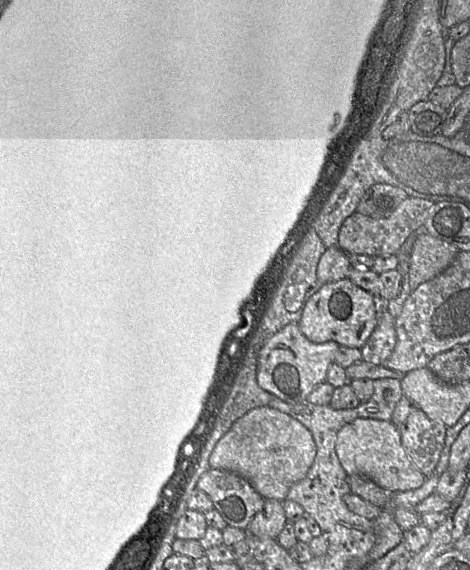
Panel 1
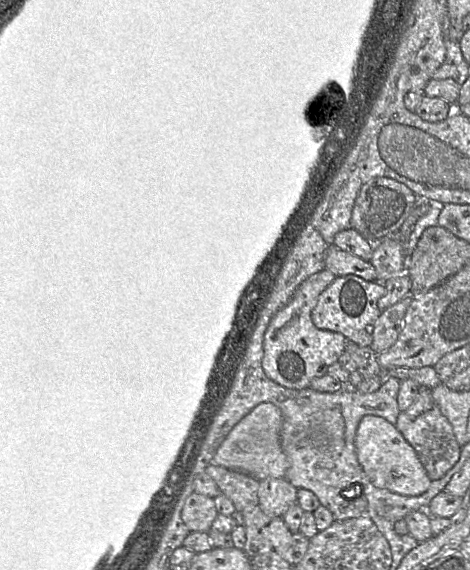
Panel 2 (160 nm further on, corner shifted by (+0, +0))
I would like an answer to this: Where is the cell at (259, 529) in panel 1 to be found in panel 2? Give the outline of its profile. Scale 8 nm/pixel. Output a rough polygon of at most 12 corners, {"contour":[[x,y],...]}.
{"contour":[[286,478],[261,480],[258,505],[282,517],[297,502]]}

